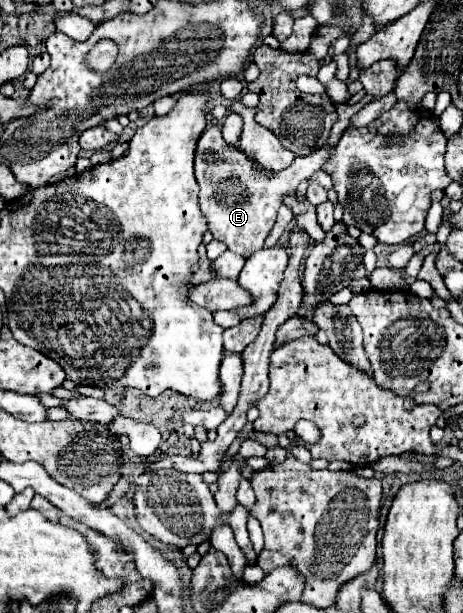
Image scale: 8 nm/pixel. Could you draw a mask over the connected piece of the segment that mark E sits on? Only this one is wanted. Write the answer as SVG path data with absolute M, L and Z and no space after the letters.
M366 95L356 104L334 103L339 120L331 128L331 136L329 136L327 146L323 146L323 150L321 148L315 150L311 156L295 158L295 162L287 170L277 172L275 176L261 176L259 172L255 172L253 162L247 160L247 156L243 152L231 148L223 140L221 128L209 126L201 134L199 144L197 144L195 178L201 186L199 204L201 204L203 214L209 220L209 232L213 234L213 238L227 244L227 248L231 252L241 254L241 256L249 256L255 250L263 248L263 242L275 224L275 216L277 216L277 210L281 206L283 196L289 190L295 190L303 180L309 180L327 162L327 148L331 148L331 144L335 144L335 140L343 134L343 128L347 128L351 116L357 114L365 104L371 101Z

